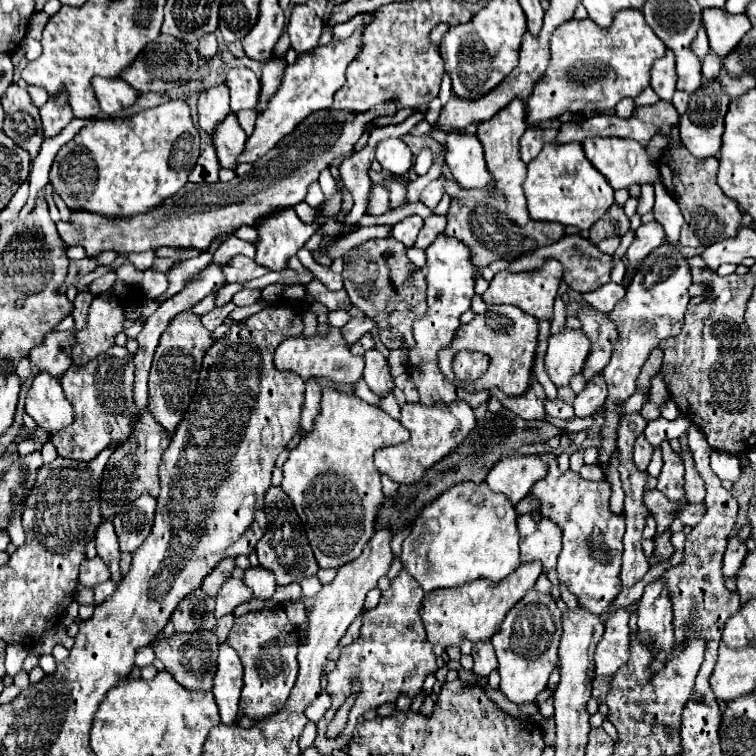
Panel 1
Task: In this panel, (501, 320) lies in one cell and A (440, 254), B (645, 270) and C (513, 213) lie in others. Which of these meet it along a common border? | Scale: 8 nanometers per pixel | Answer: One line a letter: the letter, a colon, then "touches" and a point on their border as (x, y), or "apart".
A: touches (439, 367)
B: apart
C: apart

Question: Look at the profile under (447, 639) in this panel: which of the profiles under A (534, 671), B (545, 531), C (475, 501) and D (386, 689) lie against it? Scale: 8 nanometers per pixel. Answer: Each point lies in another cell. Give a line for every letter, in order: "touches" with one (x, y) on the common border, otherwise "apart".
A: touches (507, 612)
B: touches (536, 561)
C: touches (474, 580)
D: touches (423, 623)

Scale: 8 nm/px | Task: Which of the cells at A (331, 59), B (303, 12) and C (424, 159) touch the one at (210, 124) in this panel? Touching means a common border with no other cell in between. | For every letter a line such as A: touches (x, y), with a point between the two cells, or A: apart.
A: apart
B: apart
C: apart

